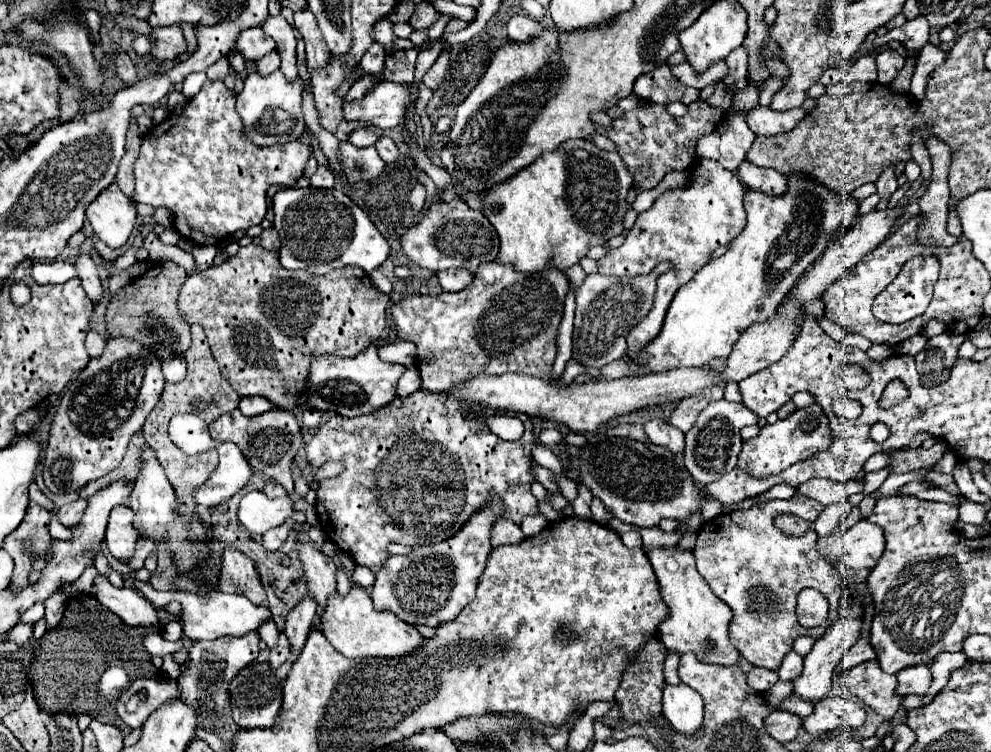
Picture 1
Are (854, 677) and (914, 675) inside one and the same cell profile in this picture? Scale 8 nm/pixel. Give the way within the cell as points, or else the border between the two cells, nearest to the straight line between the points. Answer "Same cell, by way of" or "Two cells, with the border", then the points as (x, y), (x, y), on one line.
Two cells, with the border (896, 675), (898, 680), (898, 686), (895, 688), (895, 694), (897, 696), (902, 697)

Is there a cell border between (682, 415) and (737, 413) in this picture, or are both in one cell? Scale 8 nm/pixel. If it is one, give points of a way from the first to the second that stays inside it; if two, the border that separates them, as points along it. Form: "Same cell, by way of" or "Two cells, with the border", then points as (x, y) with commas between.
Two cells, with the border (684, 433), (693, 428), (699, 414), (711, 402), (724, 399)

